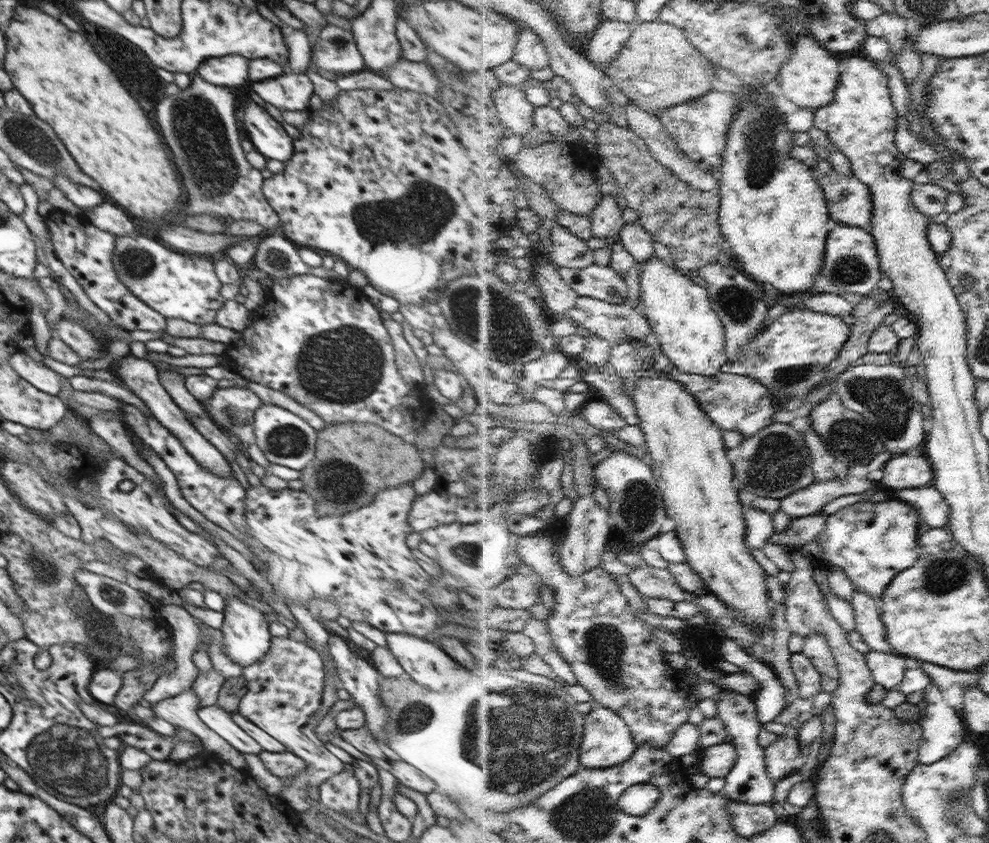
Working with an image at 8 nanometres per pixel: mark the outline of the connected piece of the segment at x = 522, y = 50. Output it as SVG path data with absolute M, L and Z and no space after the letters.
M528 26L521 27L519 52L516 52L516 61L532 70L544 70L552 66L552 58L540 34Z

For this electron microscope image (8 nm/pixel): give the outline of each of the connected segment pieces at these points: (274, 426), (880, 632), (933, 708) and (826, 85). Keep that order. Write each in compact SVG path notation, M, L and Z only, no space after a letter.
M262 404L255 412L253 420L255 442L264 456L274 464L302 470L313 462L317 449L317 433L301 416L275 404Z
M855 590L853 599L857 629L874 651L896 652L888 640L888 629L883 617L881 599L869 592Z
M936 683L923 690L922 717L924 729L921 763L932 764L947 757L963 741L966 726L960 713L942 697Z
M802 35L794 41L795 54L781 70L781 84L784 94L796 105L819 109L834 103L838 88L841 87L841 61L821 46L814 36Z

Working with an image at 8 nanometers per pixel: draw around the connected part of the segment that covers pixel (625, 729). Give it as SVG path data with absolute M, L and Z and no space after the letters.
M602 706L592 710L587 715L585 739L581 746L582 764L590 769L610 768L628 762L639 749L639 744L634 738L633 729L627 720L612 707Z

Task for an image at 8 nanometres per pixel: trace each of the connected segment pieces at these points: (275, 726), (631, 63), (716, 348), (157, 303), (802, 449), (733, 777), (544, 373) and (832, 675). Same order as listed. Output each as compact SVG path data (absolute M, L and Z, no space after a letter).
M272 637L268 652L254 664L244 667L243 677L246 680L247 691L240 699L237 713L245 716L264 732L279 740L286 751L292 752L294 756L299 756L306 763L305 771L302 771L294 779L286 779L282 795L282 798L292 809L304 815L304 812L308 809L308 803L304 803L305 798L308 798L306 788L309 786L319 788L324 781L345 770L344 762L330 753L324 747L324 742L315 733L315 727L319 723L317 714L321 707L325 687L326 670L324 662L319 652L310 648L305 642L296 642L296 640L290 640L288 637Z
M661 20L650 23L640 22L634 30L632 39L620 52L618 60L614 60L610 68L607 68L607 74L614 85L630 98L630 102L657 116L659 110L690 103L692 100L706 96L712 91L712 82L718 79L714 62L710 61L710 58L706 57L694 45L694 42L690 41L685 30Z
M655 256L642 264L641 267L641 292L643 308L647 318L653 326L654 339L661 345L664 353L671 359L674 366L680 370L715 377L720 374L729 362L727 355L727 330L720 314L714 310L714 303L706 284L700 286L694 278L682 274L682 269L666 260Z
M144 235L117 236L113 263L133 296L166 318L181 318L199 326L214 324L218 309L226 303L220 294L223 284L216 276L212 261L176 254Z
M775 422L752 438L745 439L731 451L735 464L736 488L748 487L760 497L786 498L817 481L814 457L806 436L792 428L791 423Z
M722 689L722 691L715 697L718 702L718 714L725 720L739 752L737 766L726 777L727 784L724 792L726 796L738 802L774 804L777 782L770 776L767 748L761 743L763 722L759 720L756 695L744 695L734 690Z
M560 350L545 351L542 358L521 366L524 378L519 381L520 392L527 399L532 400L537 382L557 378L561 371L572 362L572 359L573 357Z
M816 632L807 639L803 652L812 659L822 674L824 690L836 692L841 687L841 670L828 638Z

